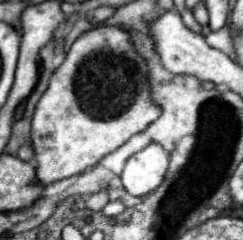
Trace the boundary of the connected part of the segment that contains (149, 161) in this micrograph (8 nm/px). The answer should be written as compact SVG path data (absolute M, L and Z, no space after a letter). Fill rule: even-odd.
M151 142L127 160L121 172L121 184L131 196L145 196L163 182L167 166L169 152L161 144Z

